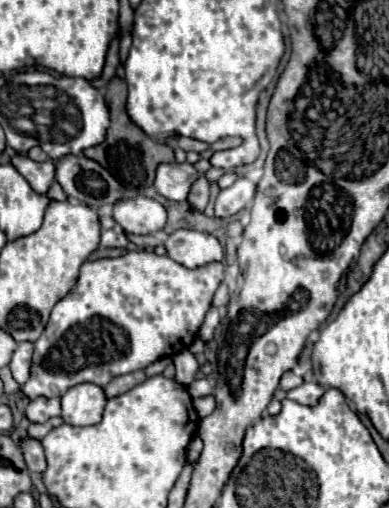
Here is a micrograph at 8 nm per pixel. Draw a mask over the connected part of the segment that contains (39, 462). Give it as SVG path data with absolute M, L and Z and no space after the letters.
M26 439L22 449L24 449L24 459L26 459L28 469L36 471L36 473L42 473L46 469L46 459L44 459L44 451L42 451L40 441Z

